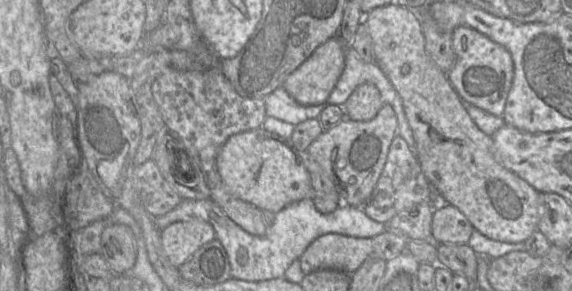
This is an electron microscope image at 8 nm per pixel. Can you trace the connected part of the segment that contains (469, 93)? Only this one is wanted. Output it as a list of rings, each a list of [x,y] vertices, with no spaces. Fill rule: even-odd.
[[[458,26],[453,30],[452,47],[455,62],[447,77],[457,94],[464,102],[494,116],[502,116],[514,76],[514,63],[510,52],[468,26]]]

